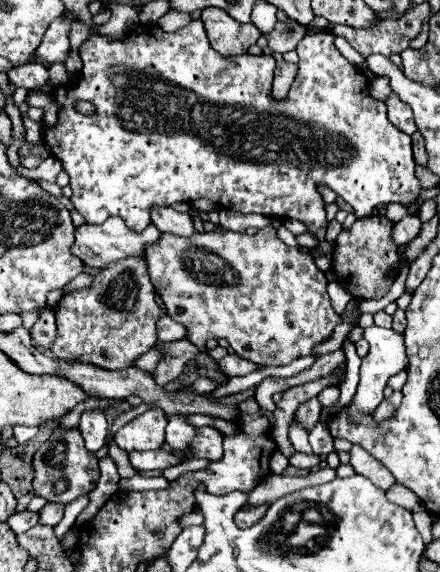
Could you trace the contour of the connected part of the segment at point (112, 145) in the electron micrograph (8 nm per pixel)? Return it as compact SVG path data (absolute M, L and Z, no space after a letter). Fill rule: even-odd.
M192 21L186 27L182 27L180 31L168 33L158 25L138 25L134 31L126 33L122 39L112 39L112 37L102 37L92 33L78 49L78 55L84 63L82 71L72 79L70 85L66 87L54 87L48 93L42 93L40 89L32 89L26 95L26 103L28 107L40 107L44 109L44 117L42 117L42 125L44 125L44 141L48 143L52 155L56 155L62 161L64 171L70 175L70 187L72 187L72 203L76 207L76 211L80 211L80 215L86 219L86 223L94 223L100 225L104 223L108 217L122 217L126 221L126 227L132 231L142 231L148 227L150 223L150 213L154 207L168 207L174 205L178 201L196 201L196 199L208 199L216 205L222 205L226 209L232 211L240 211L240 213L260 213L266 217L288 217L288 219L298 219L306 225L308 233L314 235L318 239L318 247L316 251L330 255L332 249L324 249L326 239L324 239L324 225L312 223L312 221L322 221L326 219L326 203L322 199L320 187L330 187L332 191L336 191L346 203L350 203L354 207L354 213L358 217L366 217L370 215L370 209L380 207L380 205L388 205L390 201L398 201L402 205L410 205L414 203L414 199L418 199L420 193L420 181L414 175L414 157L412 157L412 139L410 135L406 135L404 131L396 129L388 115L386 115L386 105L384 101L378 101L370 95L368 91L368 79L366 75L350 65L340 51L334 45L334 33L330 31L316 31L306 35L298 47L298 75L292 83L292 89L286 97L286 101L274 101L270 95L272 89L272 77L274 77L274 57L272 55L236 55L236 57L222 57L218 51L212 49L212 45L208 43L206 37L206 29L202 25L202 21ZM78 101L90 101L96 105L96 113L94 115L80 115L76 111L76 103Z

